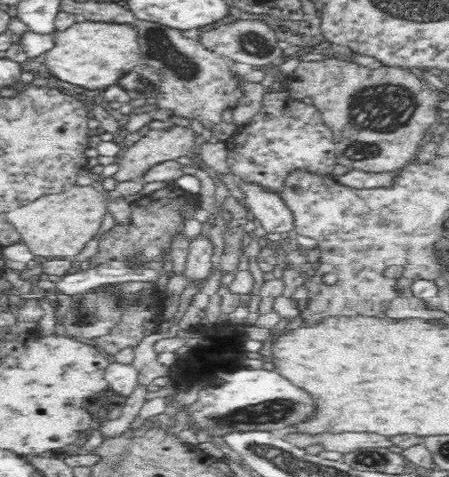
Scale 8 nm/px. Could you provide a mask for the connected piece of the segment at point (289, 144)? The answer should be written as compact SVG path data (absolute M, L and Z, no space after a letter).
M267 90L262 99L260 111L252 117L250 125L237 127L233 136L226 141L228 148L228 167L232 174L242 180L248 180L272 190L280 192L283 189L285 175L294 168L309 169L317 174L326 174L330 177L336 164L336 146L332 132L322 123L320 114L308 101L290 99L287 91L272 92Z

